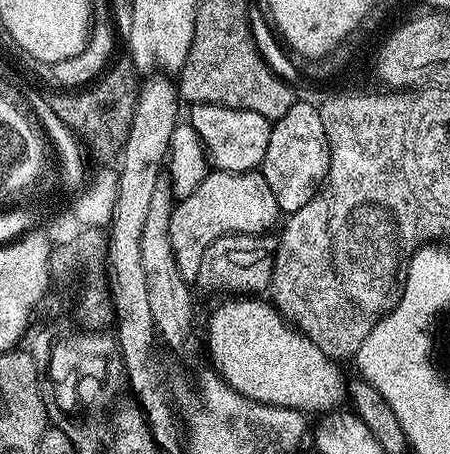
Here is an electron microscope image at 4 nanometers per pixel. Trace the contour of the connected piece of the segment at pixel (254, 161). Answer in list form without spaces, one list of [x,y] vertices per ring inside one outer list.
[[[191,104],[189,123],[203,141],[209,151],[210,161],[220,172],[250,172],[258,169],[265,158],[265,150],[269,150],[269,134],[272,121],[266,120],[261,114],[253,114],[253,110],[237,110],[226,108],[220,104]]]

